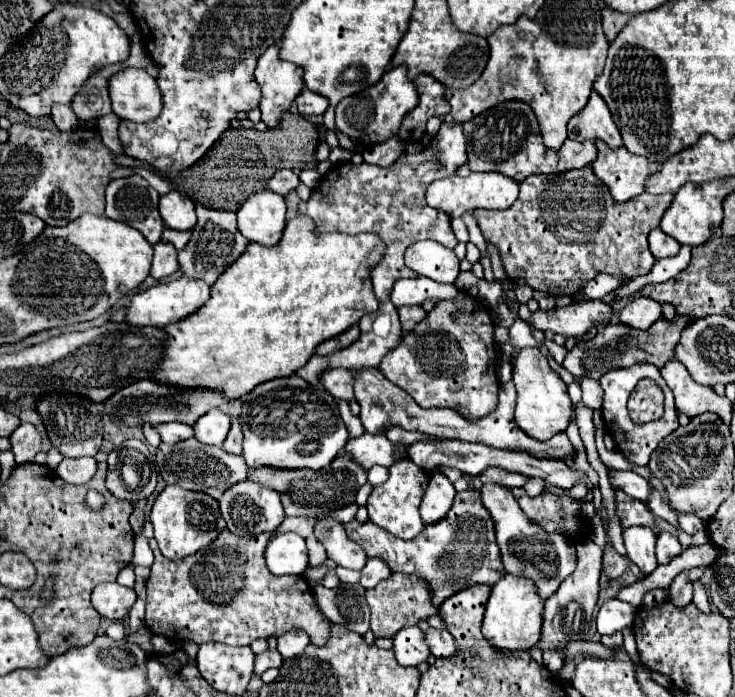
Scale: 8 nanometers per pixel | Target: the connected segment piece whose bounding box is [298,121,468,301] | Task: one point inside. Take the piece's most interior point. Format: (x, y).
(390, 201)

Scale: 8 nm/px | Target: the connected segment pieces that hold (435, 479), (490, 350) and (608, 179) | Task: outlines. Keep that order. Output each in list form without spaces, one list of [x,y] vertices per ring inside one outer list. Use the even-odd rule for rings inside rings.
[[[440,467],[432,469],[430,485],[428,485],[422,505],[420,505],[422,521],[426,525],[432,525],[432,523],[438,523],[440,519],[444,519],[452,507],[454,495],[456,495],[456,491],[454,491],[452,483],[446,479],[446,475],[440,471]]]
[[[464,293],[454,299],[442,299],[434,305],[434,309],[410,331],[404,333],[398,347],[386,353],[378,369],[390,379],[394,385],[402,387],[420,407],[464,407],[462,413],[466,419],[480,419],[480,415],[488,415],[492,407],[498,403],[498,377],[496,377],[496,341],[494,341],[494,315],[482,305],[476,297]]]
[[[596,141],[598,159],[592,163],[592,171],[610,189],[616,201],[628,201],[644,193],[644,181],[650,173],[660,169],[660,163],[630,153],[626,147],[610,149],[604,141]]]

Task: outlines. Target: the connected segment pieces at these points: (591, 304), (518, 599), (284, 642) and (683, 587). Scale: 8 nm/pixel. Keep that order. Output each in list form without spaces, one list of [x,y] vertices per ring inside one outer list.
[[[602,299],[596,301],[580,301],[570,303],[566,307],[550,309],[550,311],[534,311],[530,323],[540,331],[554,331],[562,337],[582,339],[590,329],[598,329],[608,325],[612,317],[612,305]]]
[[[504,575],[492,587],[490,599],[486,603],[482,635],[496,649],[526,651],[540,641],[542,609],[544,609],[544,603],[540,603],[540,599],[536,595],[536,587],[532,587],[530,579],[516,579],[514,575]]]
[[[288,631],[288,635],[282,635],[278,639],[278,651],[282,655],[282,659],[290,659],[300,655],[308,645],[308,635],[304,635],[304,631]]]
[[[686,571],[676,575],[672,585],[668,587],[668,593],[670,593],[670,601],[676,607],[686,607],[692,601],[692,583],[688,581],[688,573]]]

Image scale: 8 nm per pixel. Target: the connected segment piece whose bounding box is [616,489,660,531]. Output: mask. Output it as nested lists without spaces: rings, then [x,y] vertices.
[[[616,489],[616,515],[620,519],[622,529],[632,525],[642,525],[642,527],[660,531],[658,517],[648,509],[648,505],[644,501],[630,499],[622,489]]]

